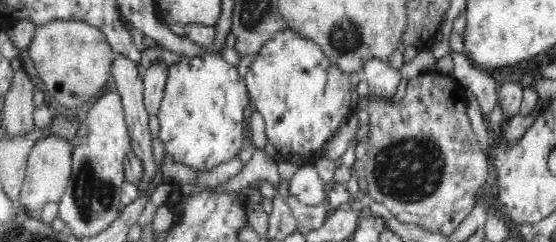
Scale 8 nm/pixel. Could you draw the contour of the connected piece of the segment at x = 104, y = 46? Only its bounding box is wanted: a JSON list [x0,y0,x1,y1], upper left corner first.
[28,21,114,109]

